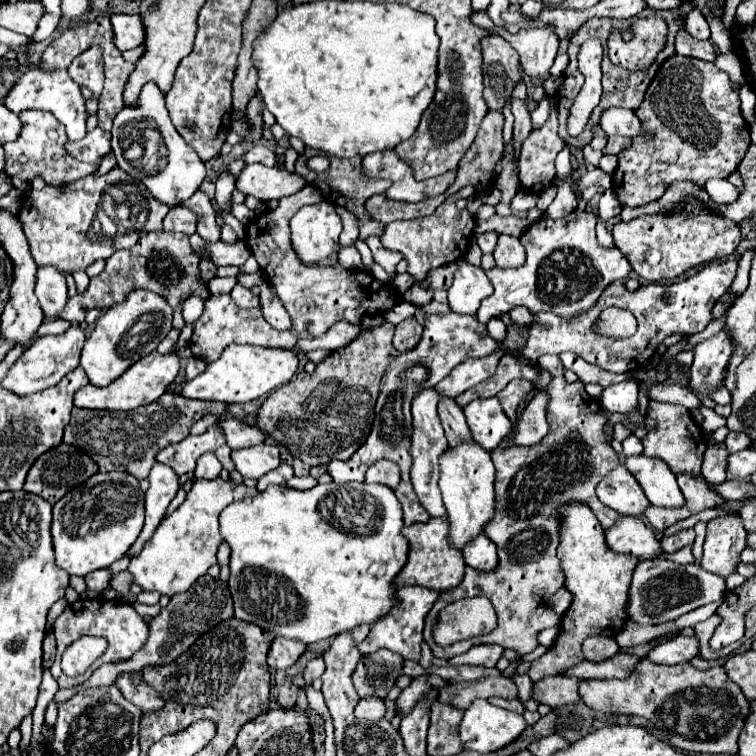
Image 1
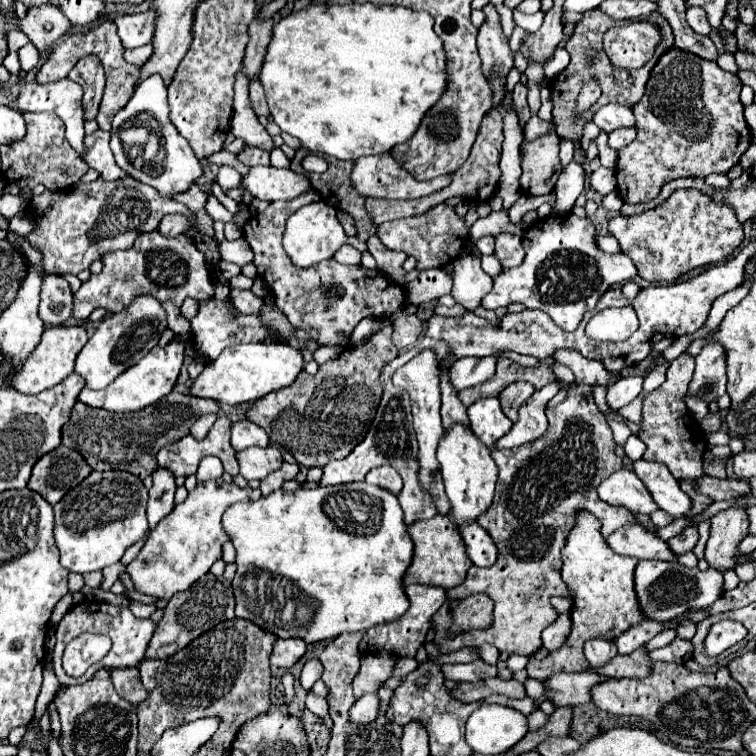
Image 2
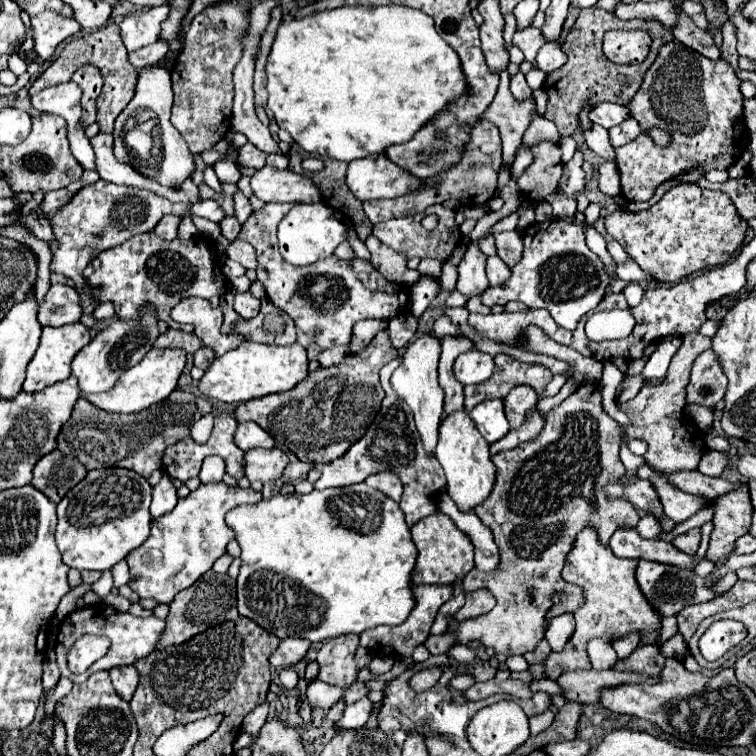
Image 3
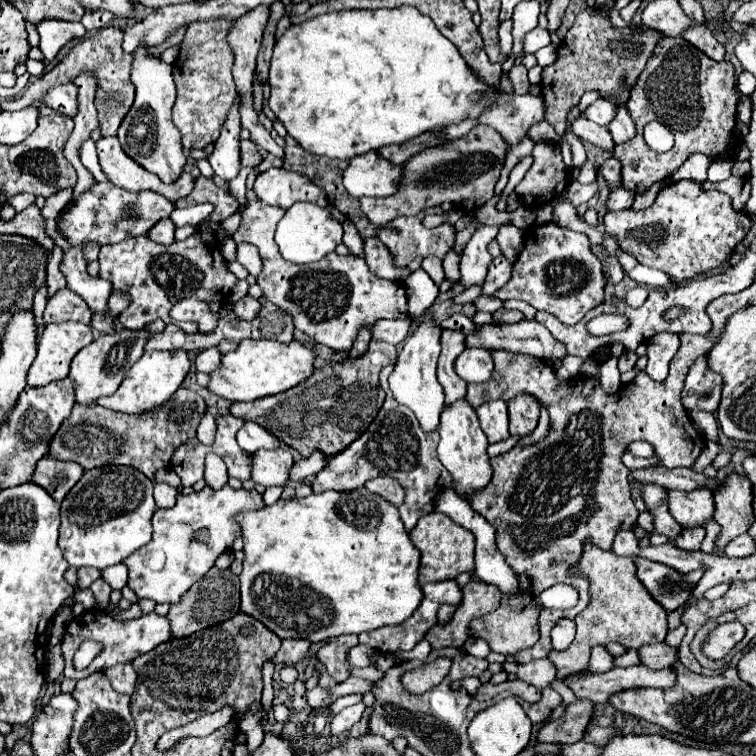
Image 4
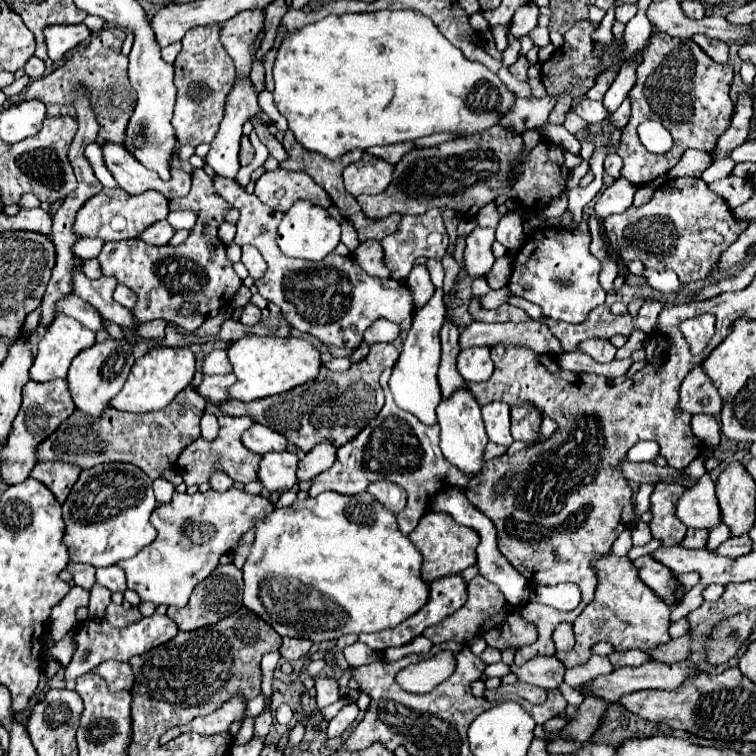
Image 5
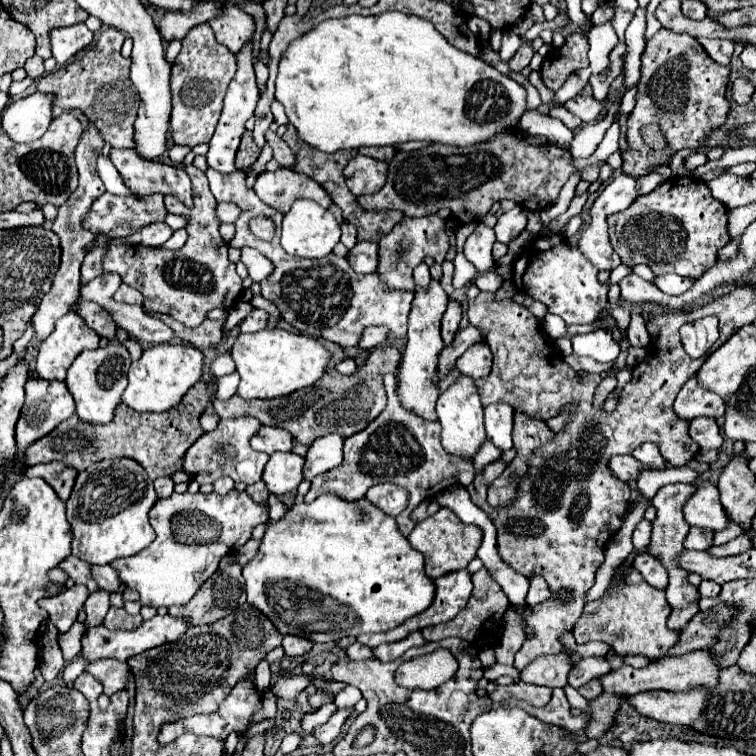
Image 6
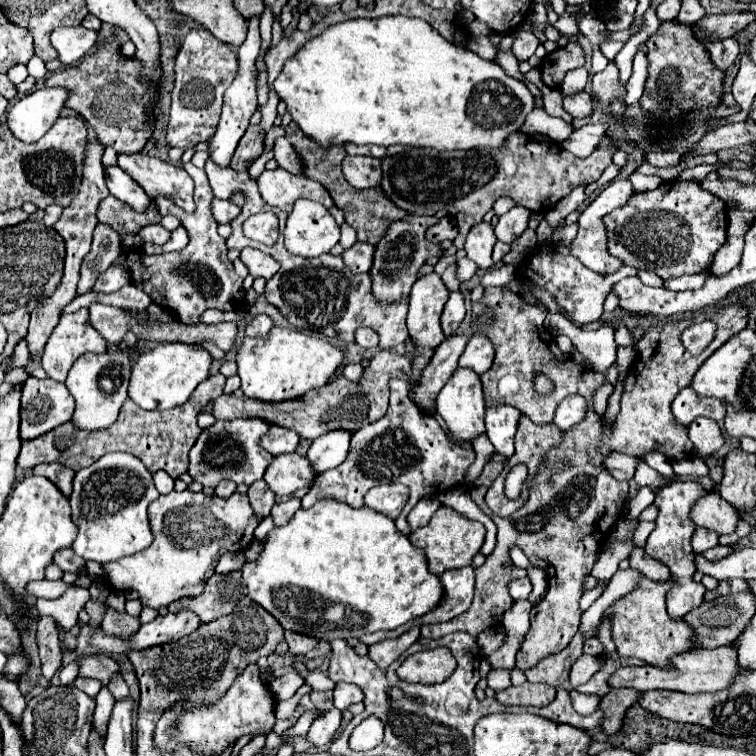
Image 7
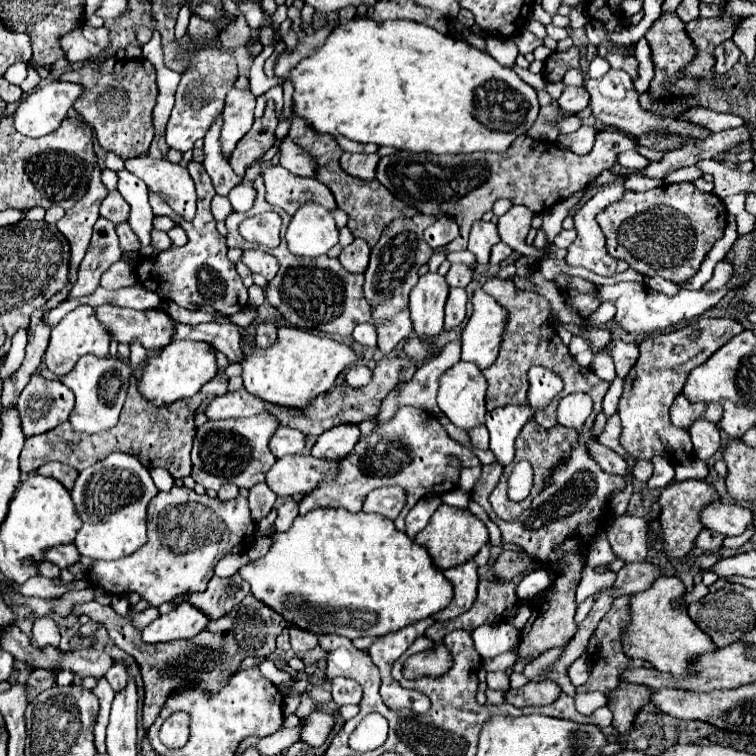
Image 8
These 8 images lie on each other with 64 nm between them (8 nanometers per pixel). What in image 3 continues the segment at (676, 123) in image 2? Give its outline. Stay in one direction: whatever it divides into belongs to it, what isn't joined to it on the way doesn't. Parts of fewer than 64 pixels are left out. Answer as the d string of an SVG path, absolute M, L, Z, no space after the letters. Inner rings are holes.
M668 42L662 44L658 50L658 56L654 64L644 74L644 82L640 86L640 92L636 92L636 98L628 104L630 116L640 124L644 132L648 132L652 126L658 126L666 132L672 132L672 144L668 148L656 148L648 134L640 134L636 140L628 142L622 148L616 148L616 164L620 168L620 184L622 194L628 200L650 200L654 194L654 188L698 164L704 166L708 172L710 168L728 168L732 162L736 162L742 152L748 146L746 126L742 118L742 94L740 94L740 80L734 74L734 68L726 60L708 60L706 56L686 48L680 42Z

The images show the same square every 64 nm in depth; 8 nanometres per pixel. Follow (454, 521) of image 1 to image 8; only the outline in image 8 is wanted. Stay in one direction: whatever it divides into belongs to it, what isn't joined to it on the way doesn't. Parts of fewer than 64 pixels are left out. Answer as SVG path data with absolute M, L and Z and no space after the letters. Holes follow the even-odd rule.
M460 360L440 376L438 406L454 426L468 430L476 424L484 424L486 388L488 384L482 370L476 368L476 364Z

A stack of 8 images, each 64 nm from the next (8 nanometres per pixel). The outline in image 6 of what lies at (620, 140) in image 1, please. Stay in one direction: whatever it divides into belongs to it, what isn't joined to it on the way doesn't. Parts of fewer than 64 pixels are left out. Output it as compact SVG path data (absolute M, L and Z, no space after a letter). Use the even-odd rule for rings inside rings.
M638 84L630 86L628 92L622 96L622 108L620 108L620 114L628 114L628 112L634 108L634 104L636 104L636 88L638 88Z

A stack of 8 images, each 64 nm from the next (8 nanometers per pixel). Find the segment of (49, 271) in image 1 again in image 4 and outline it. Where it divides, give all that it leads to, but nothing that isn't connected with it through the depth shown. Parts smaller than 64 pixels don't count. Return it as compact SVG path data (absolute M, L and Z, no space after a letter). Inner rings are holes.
M62 288L56 296L52 296L44 310L44 324L64 320L76 320L92 326L92 310L84 300L80 300L78 294L68 288Z

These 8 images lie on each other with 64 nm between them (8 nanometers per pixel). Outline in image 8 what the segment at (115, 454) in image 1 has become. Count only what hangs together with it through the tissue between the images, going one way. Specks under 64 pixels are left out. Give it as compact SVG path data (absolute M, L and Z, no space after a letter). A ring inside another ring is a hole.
M132 374L130 386L128 386L128 396L126 396L126 402L124 402L124 408L120 414L120 422L116 424L116 428L112 428L108 432L100 432L100 434L82 434L82 432L74 432L72 426L68 422L64 422L50 432L30 436L30 438L26 438L26 444L20 454L20 472L30 474L50 460L58 460L58 462L68 464L76 470L84 470L84 468L104 460L112 452L126 452L126 454L140 458L140 462L146 468L156 468L156 466L166 468L172 476L176 476L180 480L190 476L192 472L190 450L192 450L192 440L196 434L194 414L206 402L208 396L226 394L228 378L224 374L216 374L208 384L202 386L202 390L196 396L192 396L188 400L176 400L176 404L166 404L160 408L156 408L154 404L148 404L148 400L144 400L144 396L134 392L134 378L136 376Z

